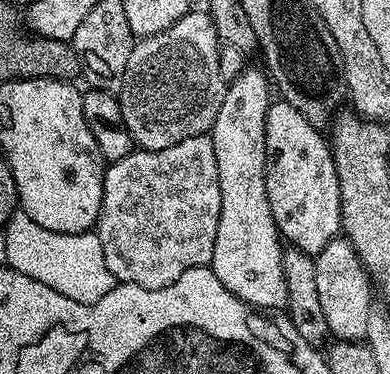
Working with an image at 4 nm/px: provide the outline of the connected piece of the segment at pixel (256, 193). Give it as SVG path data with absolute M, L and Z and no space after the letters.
M244 67L242 74L226 85L221 110L217 110L217 118L209 133L213 142L213 155L217 158L217 178L221 182L221 218L217 222L217 238L213 242L213 258L209 267L213 274L217 274L217 278L221 278L221 286L225 286L225 290L255 310L283 310L287 307L283 269L285 244L269 210L269 194L265 190L265 114L268 106L273 103L272 97L267 97L270 92L273 92L273 88L262 67Z

